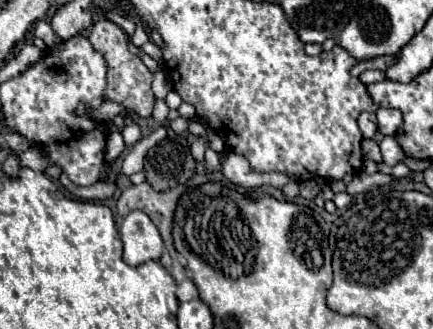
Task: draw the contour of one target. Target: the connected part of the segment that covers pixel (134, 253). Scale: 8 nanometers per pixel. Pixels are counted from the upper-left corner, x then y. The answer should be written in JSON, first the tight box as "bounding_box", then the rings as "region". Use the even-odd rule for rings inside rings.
{"bounding_box":[120,211,164,265],"region":[[[130,211],[120,225],[120,235],[124,243],[124,263],[142,265],[150,259],[160,259],[164,249],[162,237],[152,219],[144,211]]]}

